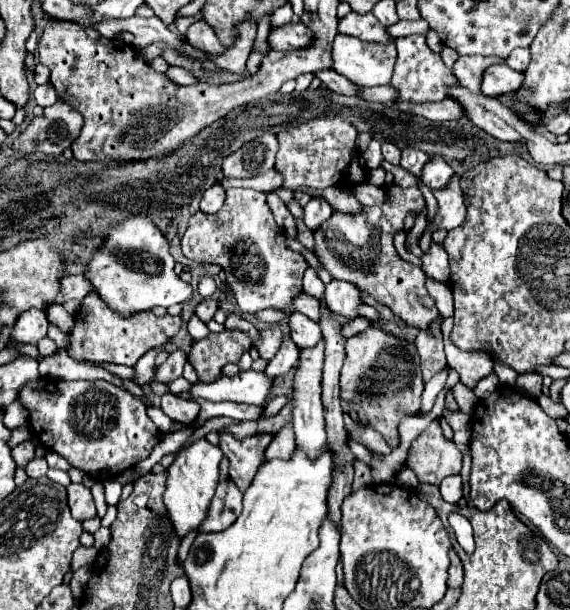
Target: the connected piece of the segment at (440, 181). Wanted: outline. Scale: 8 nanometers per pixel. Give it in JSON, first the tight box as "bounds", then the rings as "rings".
{"bounds":[422,157,454,191],"rings":[[[432,157],[432,159],[426,163],[424,171],[422,171],[422,183],[424,183],[428,189],[432,189],[432,191],[434,191],[434,189],[442,189],[442,187],[446,187],[446,185],[450,183],[452,175],[454,175],[454,171],[452,171],[452,167],[450,167],[444,159]]]}

